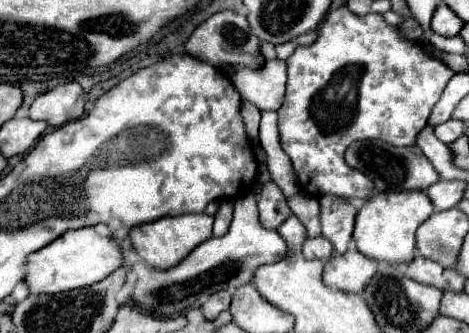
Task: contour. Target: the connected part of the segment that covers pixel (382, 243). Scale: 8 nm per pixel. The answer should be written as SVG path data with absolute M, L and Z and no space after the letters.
M423 191L379 193L367 199L357 217L353 241L355 247L375 261L387 261L389 265L409 265L415 257L415 231L433 213L433 205Z

